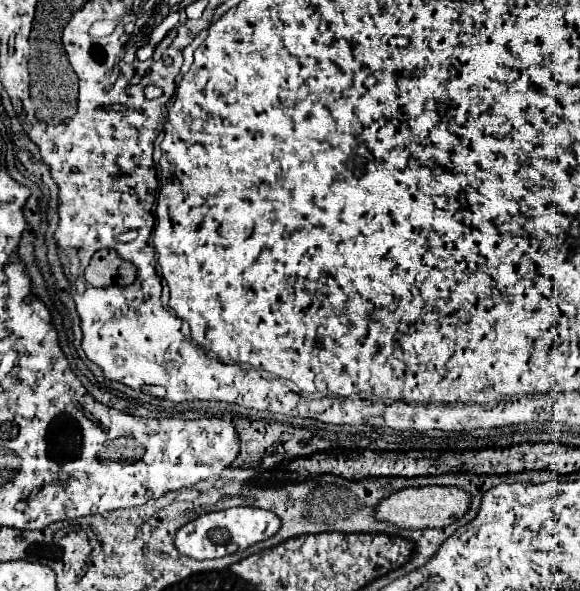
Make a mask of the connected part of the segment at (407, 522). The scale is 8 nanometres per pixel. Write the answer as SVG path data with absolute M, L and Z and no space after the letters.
M423 486L423 488L403 488L393 492L391 496L383 498L377 506L373 516L381 522L389 522L397 528L443 528L455 520L459 520L465 510L469 508L469 496L455 486Z

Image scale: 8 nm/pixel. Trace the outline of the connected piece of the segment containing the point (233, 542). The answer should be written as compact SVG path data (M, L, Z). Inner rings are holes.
M251 506L241 508L227 508L219 512L207 512L185 526L181 526L175 534L175 548L179 554L189 556L193 560L209 560L209 558L221 558L233 552L241 552L247 546L267 540L279 530L279 518L269 510L259 510Z

